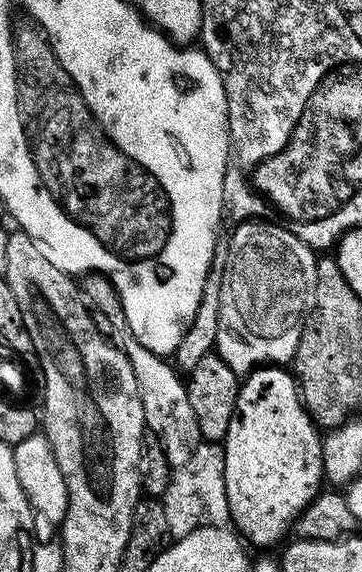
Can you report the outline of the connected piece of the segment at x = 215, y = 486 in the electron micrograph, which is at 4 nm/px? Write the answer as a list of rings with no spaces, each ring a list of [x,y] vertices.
[[[202,441],[186,465],[175,468],[166,493],[160,497],[169,536],[175,540],[188,536],[201,526],[225,527],[231,520],[225,491],[225,455],[221,444]]]

